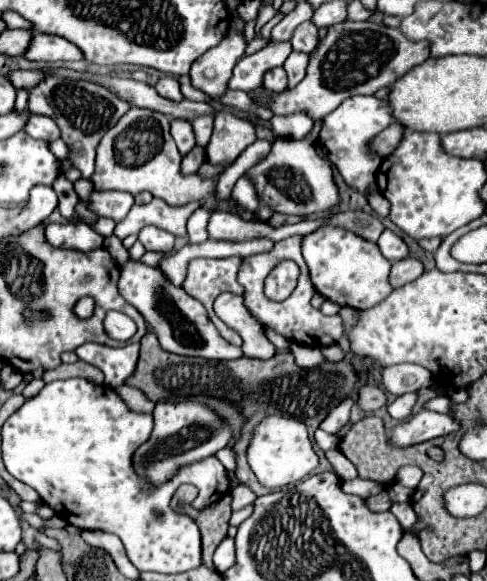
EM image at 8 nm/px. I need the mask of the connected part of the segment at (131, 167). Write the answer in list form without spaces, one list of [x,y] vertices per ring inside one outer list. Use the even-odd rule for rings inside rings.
[[[132,106],[96,146],[96,168],[90,176],[90,182],[98,192],[120,190],[132,196],[138,192],[150,192],[154,198],[162,198],[168,204],[200,200],[202,206],[212,208],[216,204],[216,180],[200,180],[198,174],[182,176],[180,160],[182,156],[172,140],[168,118],[160,112]]]

